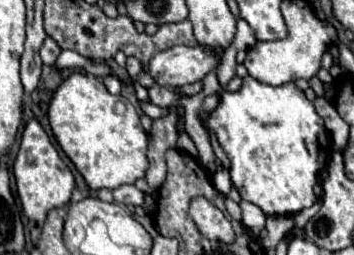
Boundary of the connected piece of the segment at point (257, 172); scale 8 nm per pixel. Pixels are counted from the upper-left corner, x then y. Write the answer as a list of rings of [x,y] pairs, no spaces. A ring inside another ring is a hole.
[[[248,75],[248,77],[244,77],[244,85],[242,85],[238,91],[234,91],[234,93],[228,93],[228,91],[226,91],[226,93],[222,93],[218,107],[208,115],[208,119],[206,119],[204,123],[206,123],[206,127],[210,129],[210,133],[216,135],[220,147],[222,147],[224,153],[228,155],[228,159],[230,159],[230,163],[232,163],[232,167],[230,167],[232,185],[238,189],[238,193],[240,193],[240,197],[242,197],[244,201],[250,201],[250,203],[258,205],[266,215],[296,215],[296,213],[300,213],[302,209],[310,207],[310,205],[316,201],[316,195],[314,195],[316,171],[320,171],[320,169],[326,165],[326,161],[328,161],[330,137],[328,137],[328,133],[326,133],[326,127],[324,127],[322,117],[314,111],[312,101],[306,99],[304,91],[300,91],[300,89],[294,85],[294,81],[284,83],[284,85],[278,85],[278,87],[272,87],[272,85],[266,85],[266,83],[262,83],[262,81],[258,81],[258,79],[254,79],[254,77]]]

